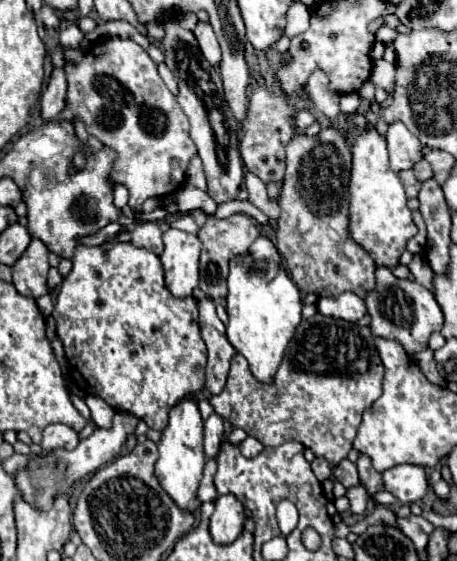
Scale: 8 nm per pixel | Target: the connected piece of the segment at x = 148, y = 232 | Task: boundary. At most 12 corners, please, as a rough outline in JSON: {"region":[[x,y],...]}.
{"region":[[139,221],[131,243],[163,253],[161,229],[155,221]]}

